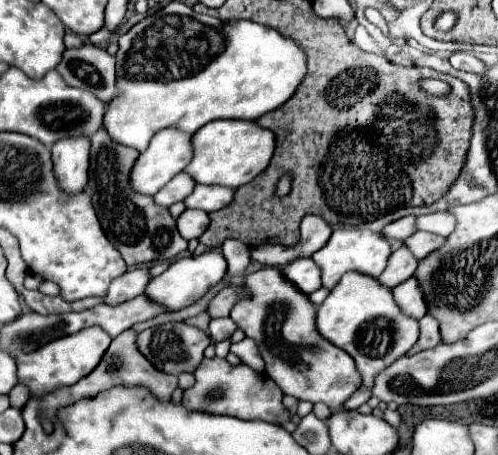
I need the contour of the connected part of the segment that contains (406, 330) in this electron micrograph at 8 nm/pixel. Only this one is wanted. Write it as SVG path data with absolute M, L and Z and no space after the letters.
M355 271L345 273L333 287L329 297L317 307L317 329L325 339L329 339L333 345L341 347L355 359L357 369L363 377L363 385L345 403L345 409L357 409L361 403L367 403L371 399L373 379L393 361L403 357L419 337L417 319L401 311L401 307L393 299L391 289L381 285L375 277Z

